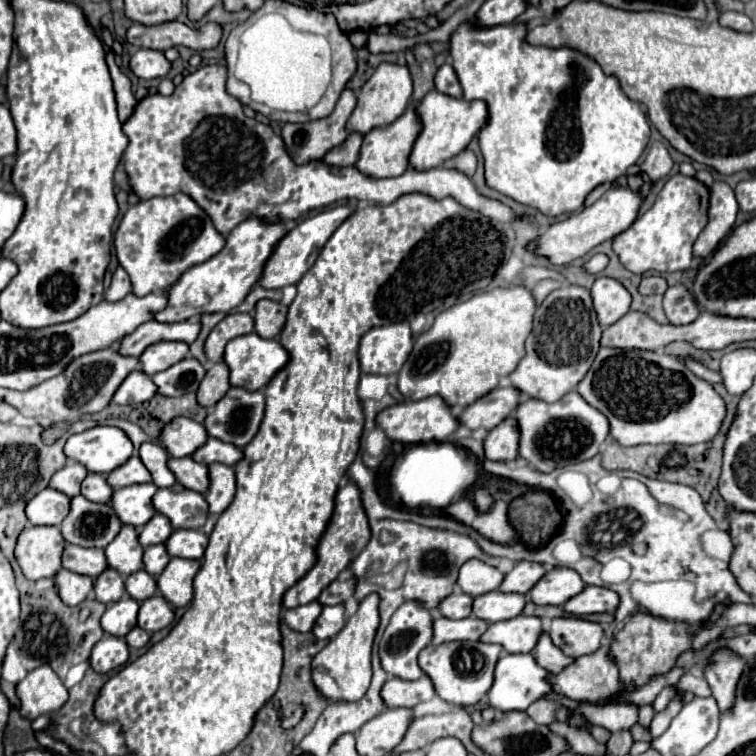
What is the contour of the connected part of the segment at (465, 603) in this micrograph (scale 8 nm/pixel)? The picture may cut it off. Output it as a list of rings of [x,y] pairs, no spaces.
[[[454,591],[440,601],[438,611],[440,611],[440,615],[444,615],[448,619],[464,619],[470,615],[470,605],[472,605],[470,595]]]

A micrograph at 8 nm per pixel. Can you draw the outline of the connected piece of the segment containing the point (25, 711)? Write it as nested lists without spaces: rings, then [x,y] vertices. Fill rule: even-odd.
[[[42,665],[32,669],[16,685],[16,695],[20,699],[20,715],[34,721],[40,715],[60,709],[68,699],[68,689],[50,665]]]

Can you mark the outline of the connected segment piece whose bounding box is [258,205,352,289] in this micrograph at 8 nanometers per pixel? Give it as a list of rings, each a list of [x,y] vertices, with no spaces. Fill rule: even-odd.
[[[338,205],[338,207],[332,207],[332,209],[324,209],[312,217],[306,217],[302,219],[292,231],[288,231],[274,247],[272,255],[268,257],[268,261],[264,263],[264,269],[262,269],[262,275],[260,275],[260,285],[264,289],[282,289],[286,285],[296,285],[302,275],[316,263],[324,243],[330,239],[330,235],[342,225],[342,221],[352,213],[350,207],[346,205]]]

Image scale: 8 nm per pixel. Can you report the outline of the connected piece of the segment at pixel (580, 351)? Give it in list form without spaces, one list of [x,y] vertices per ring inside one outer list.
[[[562,285],[560,289],[552,291],[538,305],[538,309],[534,313],[532,331],[526,339],[526,355],[518,363],[516,371],[510,373],[510,383],[526,397],[540,399],[540,401],[558,401],[564,393],[572,391],[578,385],[578,381],[586,375],[586,371],[590,369],[590,365],[592,365],[592,361],[600,349],[600,343],[598,343],[600,335],[602,335],[602,327],[596,319],[590,291],[584,287],[576,287],[576,285]]]

